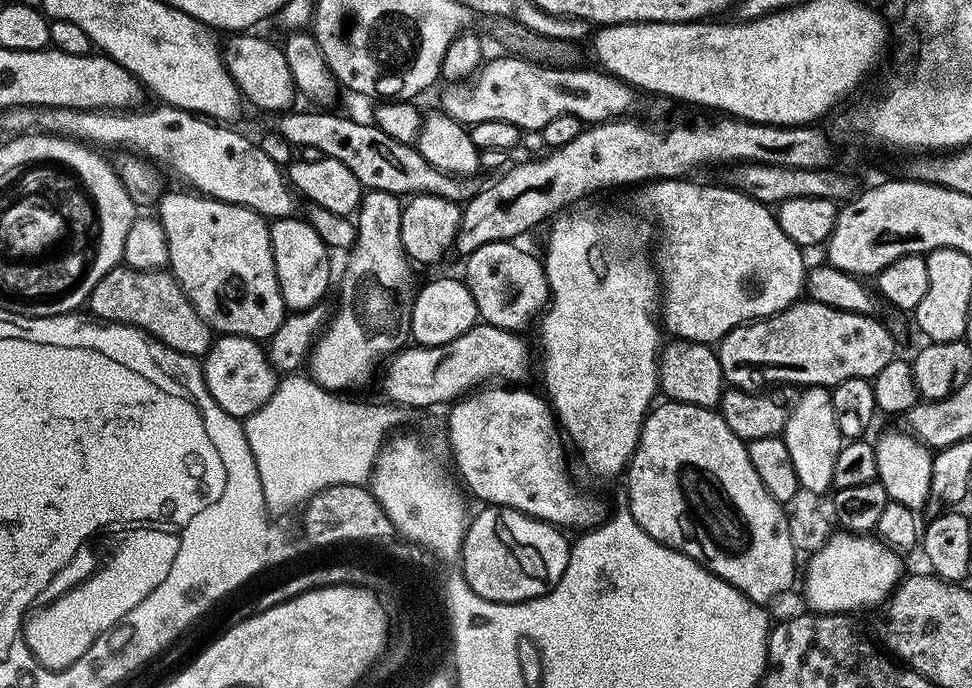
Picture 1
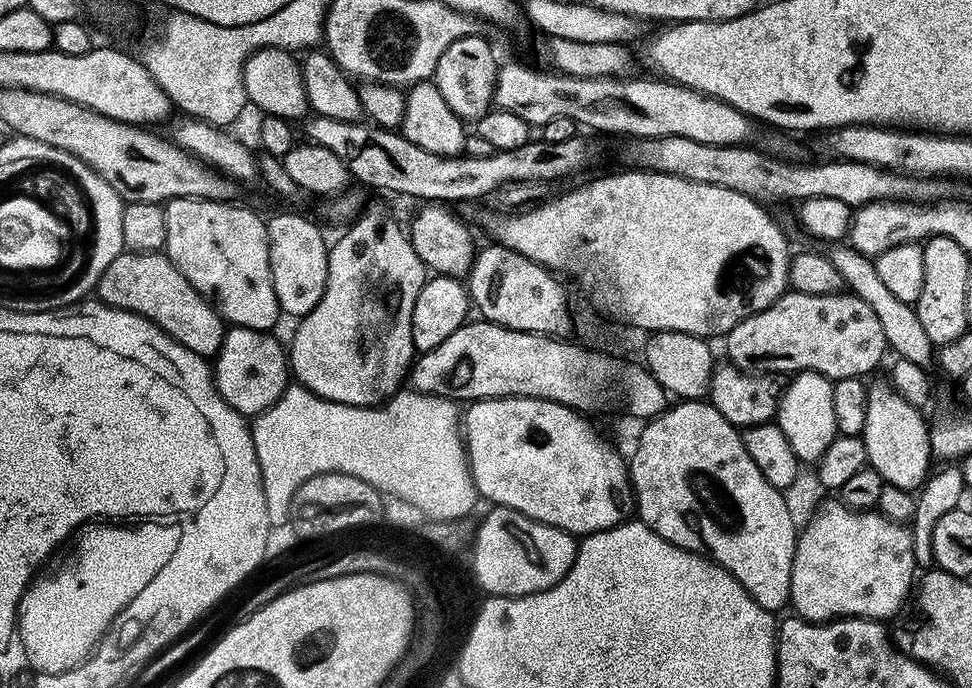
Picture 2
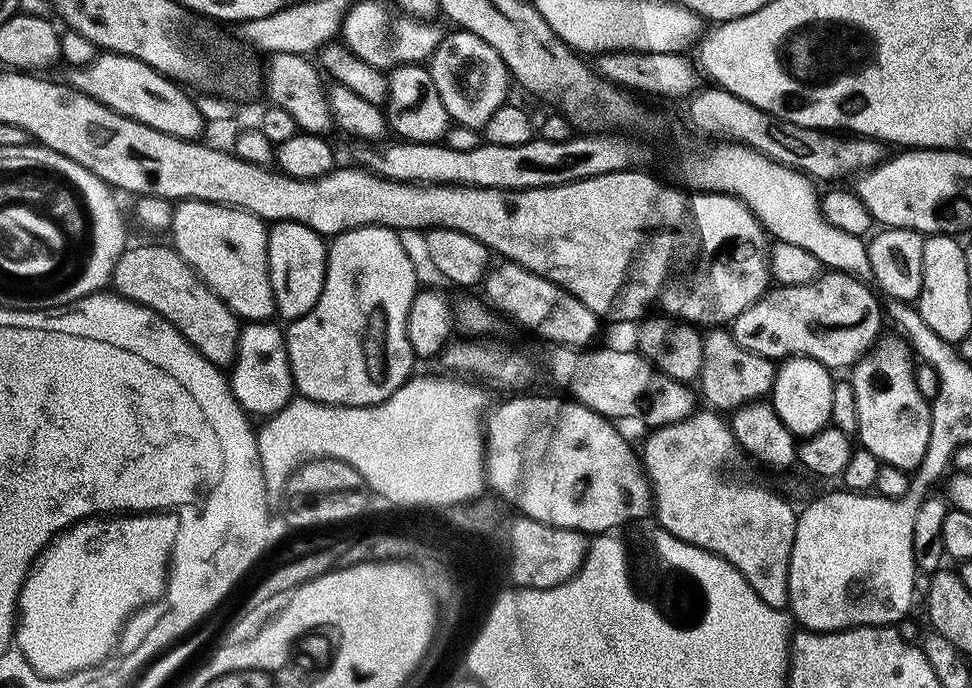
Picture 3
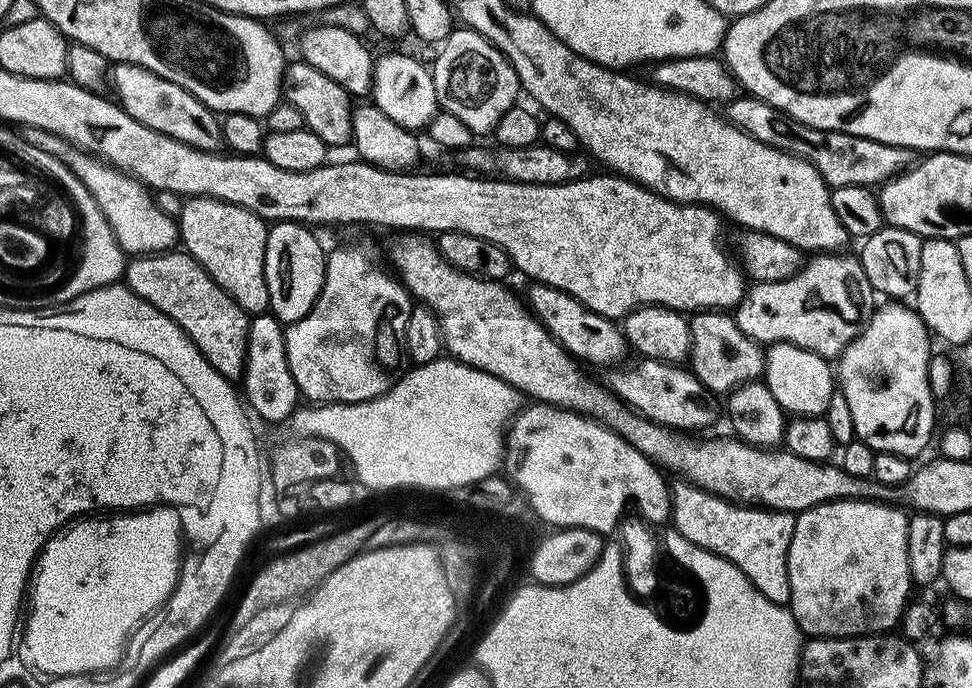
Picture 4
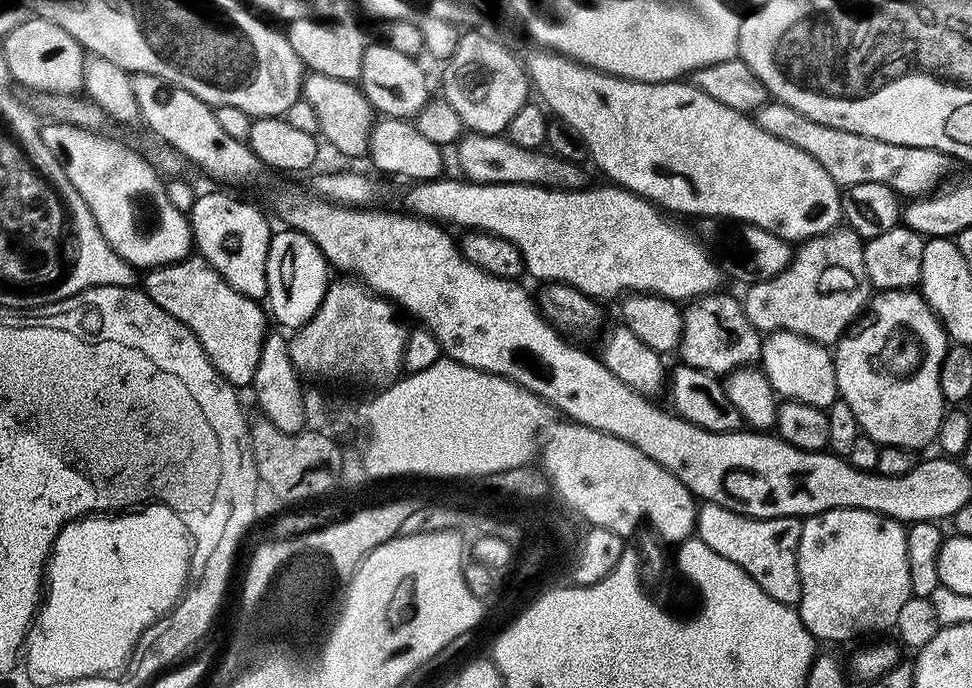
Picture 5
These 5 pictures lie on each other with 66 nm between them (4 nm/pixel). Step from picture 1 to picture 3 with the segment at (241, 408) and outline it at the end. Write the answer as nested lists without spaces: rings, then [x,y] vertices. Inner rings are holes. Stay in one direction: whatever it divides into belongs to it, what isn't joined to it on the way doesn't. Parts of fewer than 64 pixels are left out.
[[[272,322],[245,323],[240,329],[236,359],[230,365],[230,383],[234,398],[242,405],[245,412],[253,417],[273,416],[294,396],[286,332],[283,327],[275,328],[274,325]]]

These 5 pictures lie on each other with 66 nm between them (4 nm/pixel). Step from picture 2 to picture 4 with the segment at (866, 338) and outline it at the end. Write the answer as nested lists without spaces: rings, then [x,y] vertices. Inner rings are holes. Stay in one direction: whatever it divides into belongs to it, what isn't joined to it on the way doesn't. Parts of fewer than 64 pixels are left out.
[[[822,252],[805,259],[800,271],[782,282],[753,283],[734,309],[742,334],[761,346],[793,344],[829,362],[839,358],[868,325],[878,304],[859,259],[844,255],[848,254]]]

